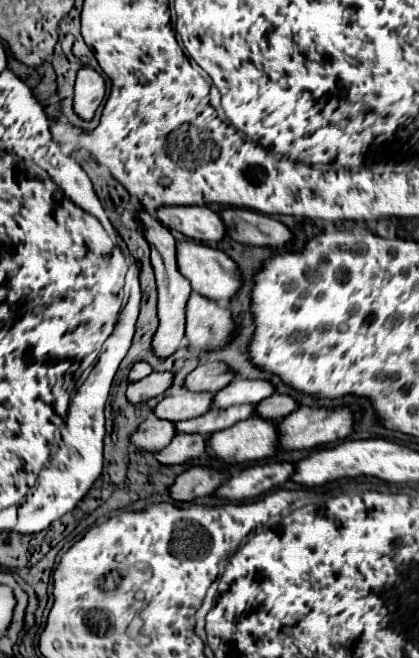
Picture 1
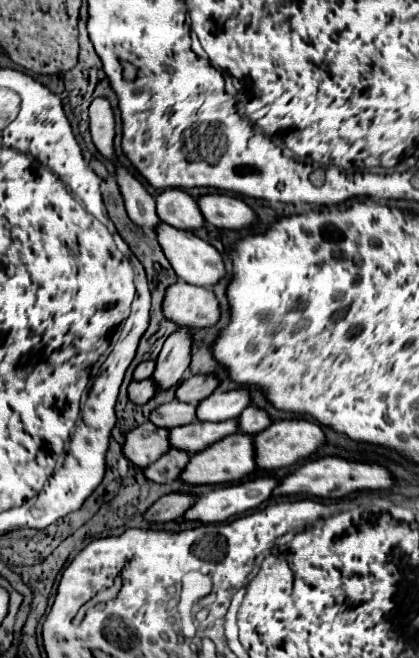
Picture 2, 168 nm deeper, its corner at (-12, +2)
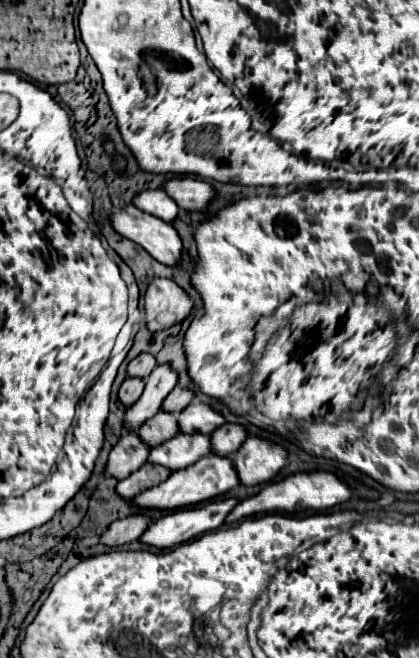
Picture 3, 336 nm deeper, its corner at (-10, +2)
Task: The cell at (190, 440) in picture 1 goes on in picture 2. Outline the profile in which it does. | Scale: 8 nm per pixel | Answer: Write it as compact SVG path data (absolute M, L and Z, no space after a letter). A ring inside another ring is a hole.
M170 448L164 456L160 456L154 464L150 464L148 468L144 468L144 474L148 480L152 482L158 482L158 484L164 484L164 482L172 482L176 480L182 470L186 468L190 460L190 454L184 452L184 450L176 450L176 448Z

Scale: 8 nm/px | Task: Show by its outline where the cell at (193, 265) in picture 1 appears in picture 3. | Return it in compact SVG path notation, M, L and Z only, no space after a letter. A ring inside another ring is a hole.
M126 204L122 210L114 210L108 218L114 232L140 244L158 262L166 266L178 264L182 242L168 222L154 218L132 204Z

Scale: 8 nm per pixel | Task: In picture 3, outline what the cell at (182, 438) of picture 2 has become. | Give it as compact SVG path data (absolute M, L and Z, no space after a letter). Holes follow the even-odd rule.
M176 434L166 444L150 450L150 464L160 464L170 472L192 466L196 460L210 454L210 436L202 434Z

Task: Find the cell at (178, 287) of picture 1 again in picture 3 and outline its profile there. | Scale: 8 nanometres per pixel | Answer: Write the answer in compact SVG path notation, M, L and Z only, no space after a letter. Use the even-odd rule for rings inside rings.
M160 364L154 368L154 372L146 380L146 388L136 404L132 404L126 410L124 416L124 430L136 432L144 420L150 420L154 414L160 412L160 404L166 398L166 394L176 386L178 376L168 364Z

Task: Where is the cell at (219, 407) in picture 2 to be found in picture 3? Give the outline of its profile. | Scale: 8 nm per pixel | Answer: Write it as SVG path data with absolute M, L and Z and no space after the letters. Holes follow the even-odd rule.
M192 402L178 414L178 428L180 432L186 432L186 434L192 434L192 432L212 434L222 424L224 424L224 418L202 402Z

